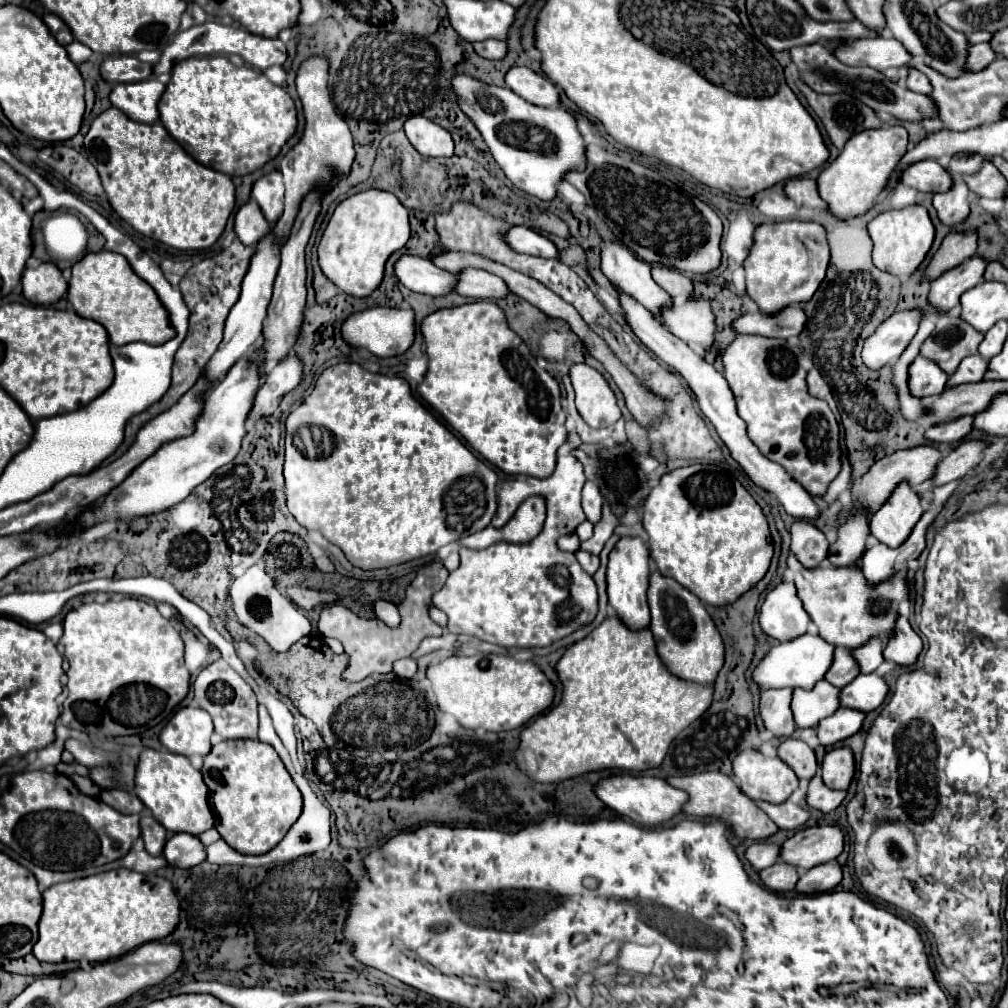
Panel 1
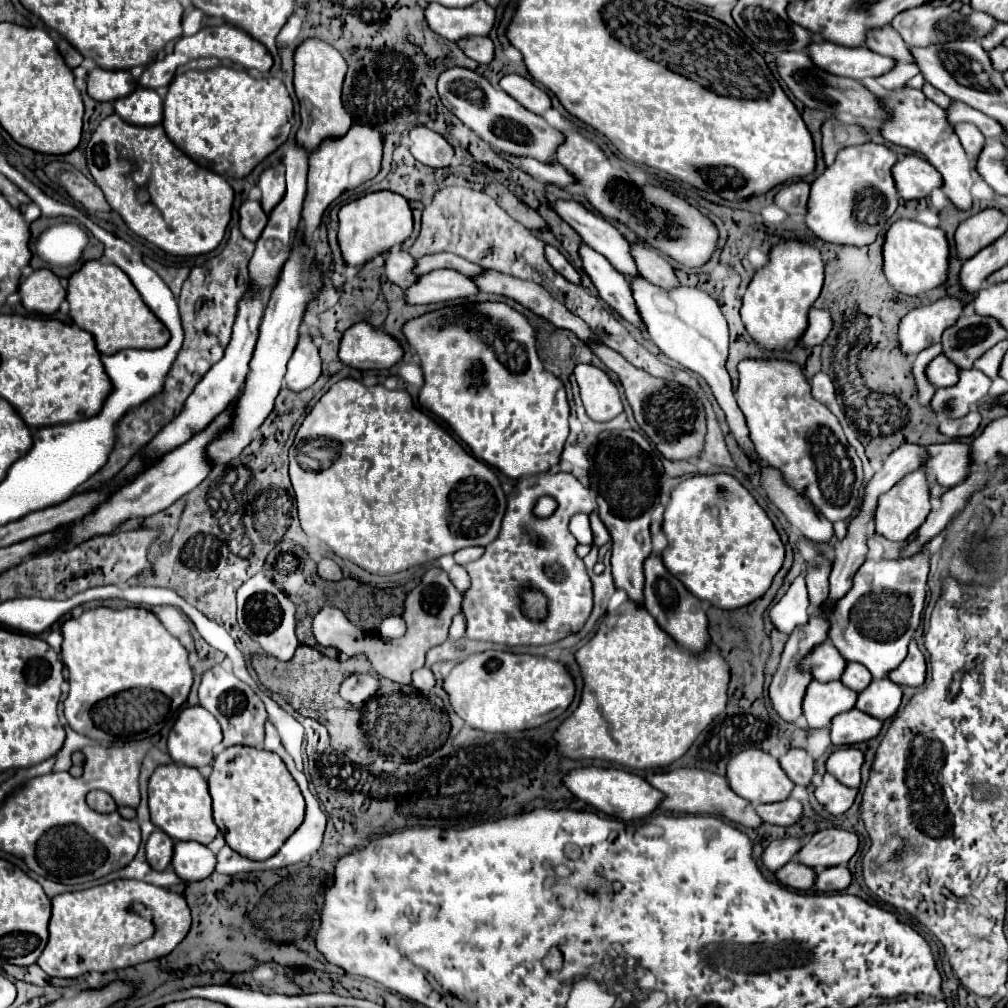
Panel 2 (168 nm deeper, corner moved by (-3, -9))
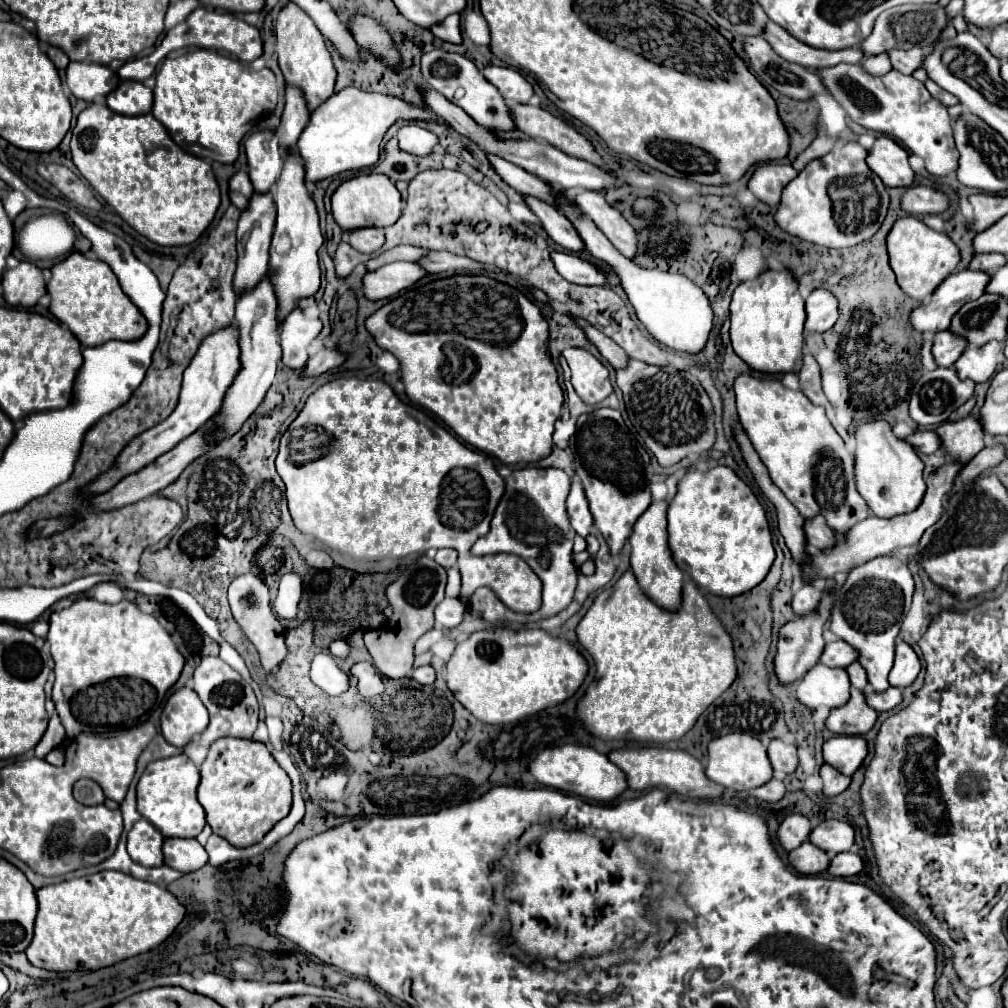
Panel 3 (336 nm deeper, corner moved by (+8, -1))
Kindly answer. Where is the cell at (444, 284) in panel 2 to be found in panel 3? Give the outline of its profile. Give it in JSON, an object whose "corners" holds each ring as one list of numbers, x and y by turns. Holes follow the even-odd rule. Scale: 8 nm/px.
{"corners":[[415,262,385,264,383,268,367,272,363,276,363,296,367,300,389,298,401,292,403,288,415,284,421,276,425,276,425,270,419,268]]}

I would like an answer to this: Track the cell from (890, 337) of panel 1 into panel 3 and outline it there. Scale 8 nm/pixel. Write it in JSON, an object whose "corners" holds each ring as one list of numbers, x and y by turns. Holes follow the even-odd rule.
{"corners":[[959,270,953,272,939,288,933,292,927,306,915,308,911,312,911,324,919,332,941,332,951,326,951,318,959,312,963,304,985,294,991,276,983,270]]}

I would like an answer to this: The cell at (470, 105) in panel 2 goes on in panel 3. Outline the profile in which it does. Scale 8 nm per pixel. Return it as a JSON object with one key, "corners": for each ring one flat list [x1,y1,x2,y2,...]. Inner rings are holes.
{"corners":[[437,48,421,56,421,72,431,88,447,96,447,100,451,100,453,104,461,106,477,124,483,124,487,128,515,128,515,122,507,116,507,102,503,100,503,96,499,96,499,92,495,92,495,86,485,80,485,76,469,58]]}

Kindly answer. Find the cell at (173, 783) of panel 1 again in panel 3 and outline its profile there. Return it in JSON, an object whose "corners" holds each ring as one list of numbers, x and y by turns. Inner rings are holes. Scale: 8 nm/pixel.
{"corners":[[185,754,155,760,145,768,137,784,137,810,163,836,195,838,205,826,205,810,197,802,197,786,199,786,199,768]]}

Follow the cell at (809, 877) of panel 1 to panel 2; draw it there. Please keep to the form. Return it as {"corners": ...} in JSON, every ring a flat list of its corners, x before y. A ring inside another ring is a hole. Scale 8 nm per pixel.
{"corners":[[832,866,832,868,826,868,816,874,814,890,816,892,840,892,840,890,848,888,850,880,852,880,852,876,846,866]]}

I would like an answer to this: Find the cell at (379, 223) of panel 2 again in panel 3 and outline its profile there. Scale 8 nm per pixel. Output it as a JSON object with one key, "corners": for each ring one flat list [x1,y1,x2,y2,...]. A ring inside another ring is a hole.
{"corners":[[385,174,353,176,335,190,331,198,331,210,337,224,345,232,347,228,365,228,365,226,385,228,395,224,395,220,401,216,401,194]]}

